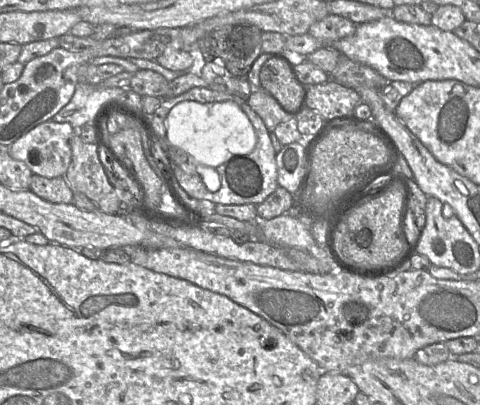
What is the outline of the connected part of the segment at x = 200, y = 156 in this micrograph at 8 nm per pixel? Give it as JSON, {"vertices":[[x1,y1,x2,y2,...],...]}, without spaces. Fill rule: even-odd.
{"vertices":[[183,101,165,119,166,140,174,153,180,150,204,166,216,168,234,155,248,154,256,146,256,134,246,114,232,102,201,104]]}

